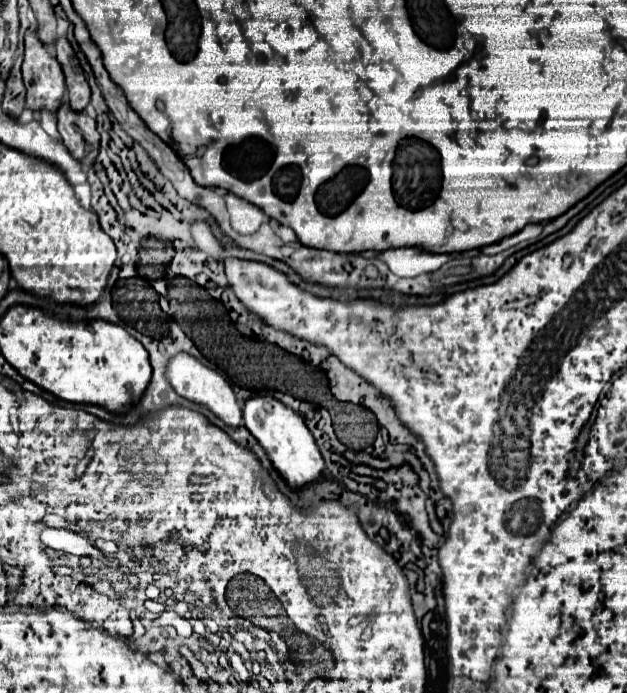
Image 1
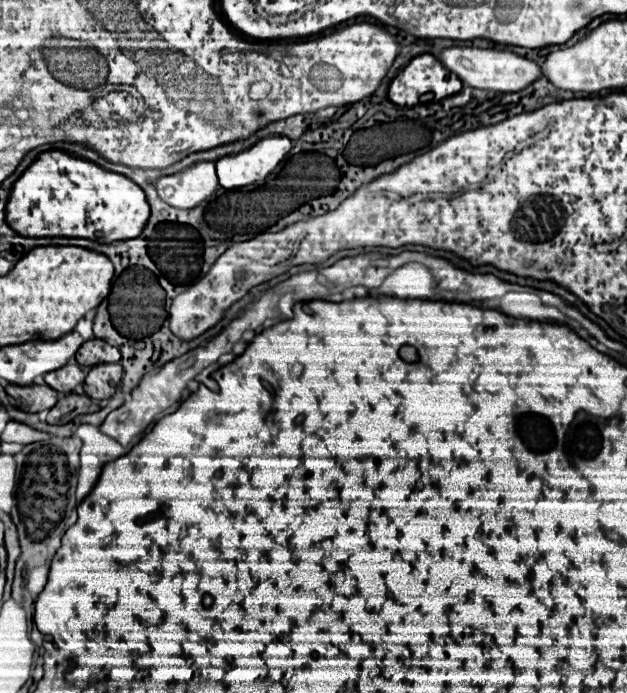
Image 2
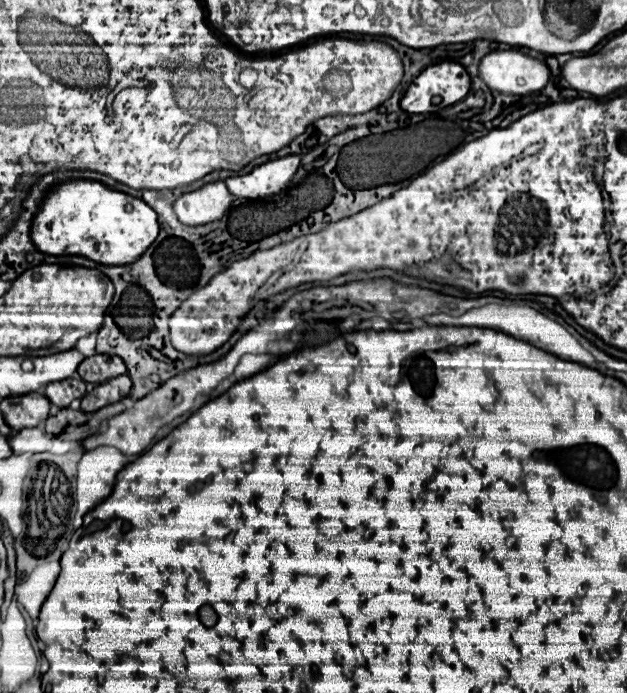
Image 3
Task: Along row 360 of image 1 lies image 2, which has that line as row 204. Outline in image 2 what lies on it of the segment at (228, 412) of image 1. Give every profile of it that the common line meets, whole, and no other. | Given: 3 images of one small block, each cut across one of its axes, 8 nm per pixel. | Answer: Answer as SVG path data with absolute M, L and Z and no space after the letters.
M198 162L180 174L164 176L158 180L156 190L166 204L180 210L192 210L200 202L210 200L218 190L214 162Z

